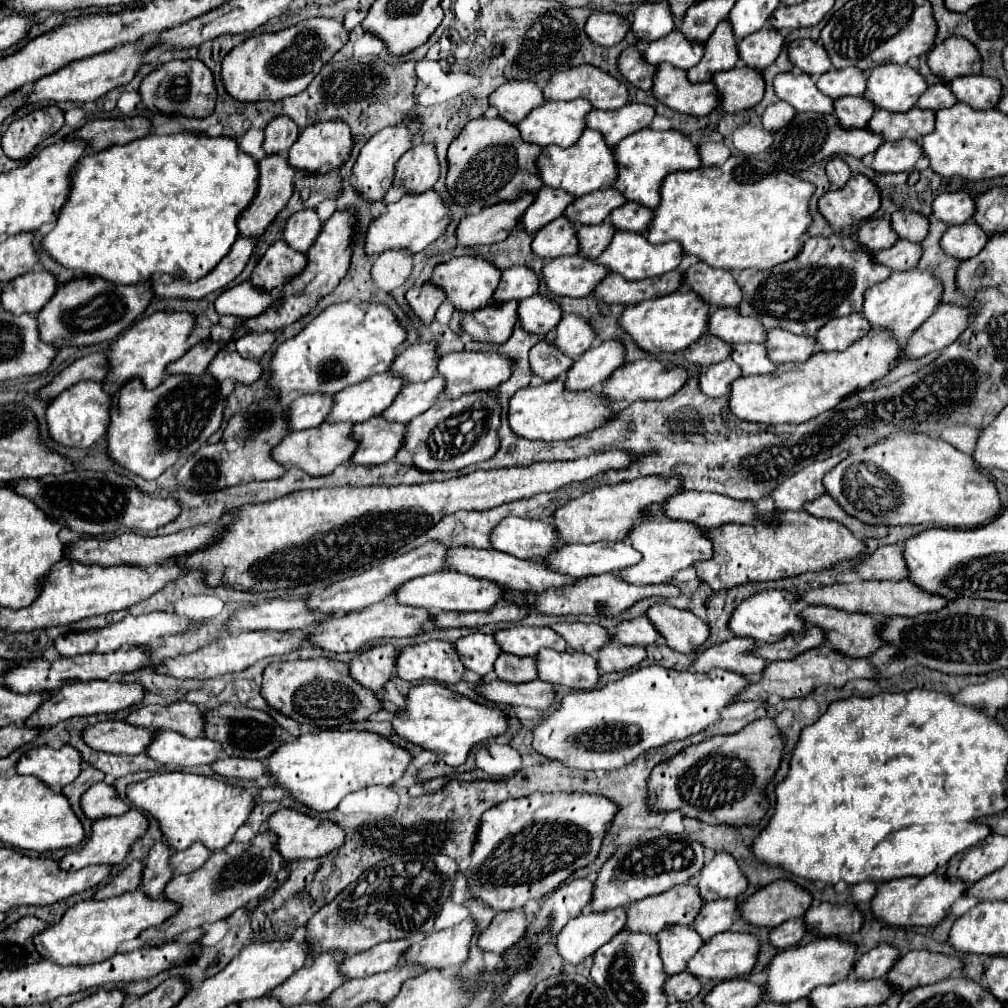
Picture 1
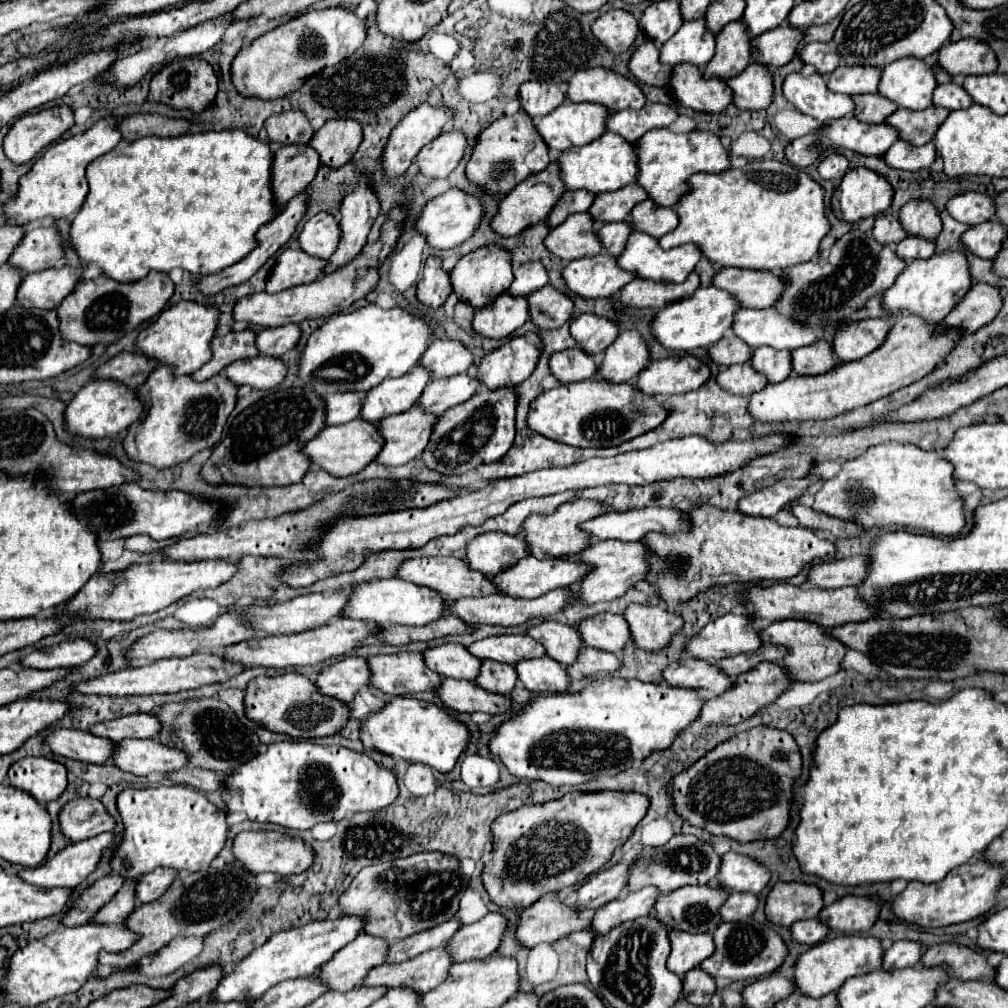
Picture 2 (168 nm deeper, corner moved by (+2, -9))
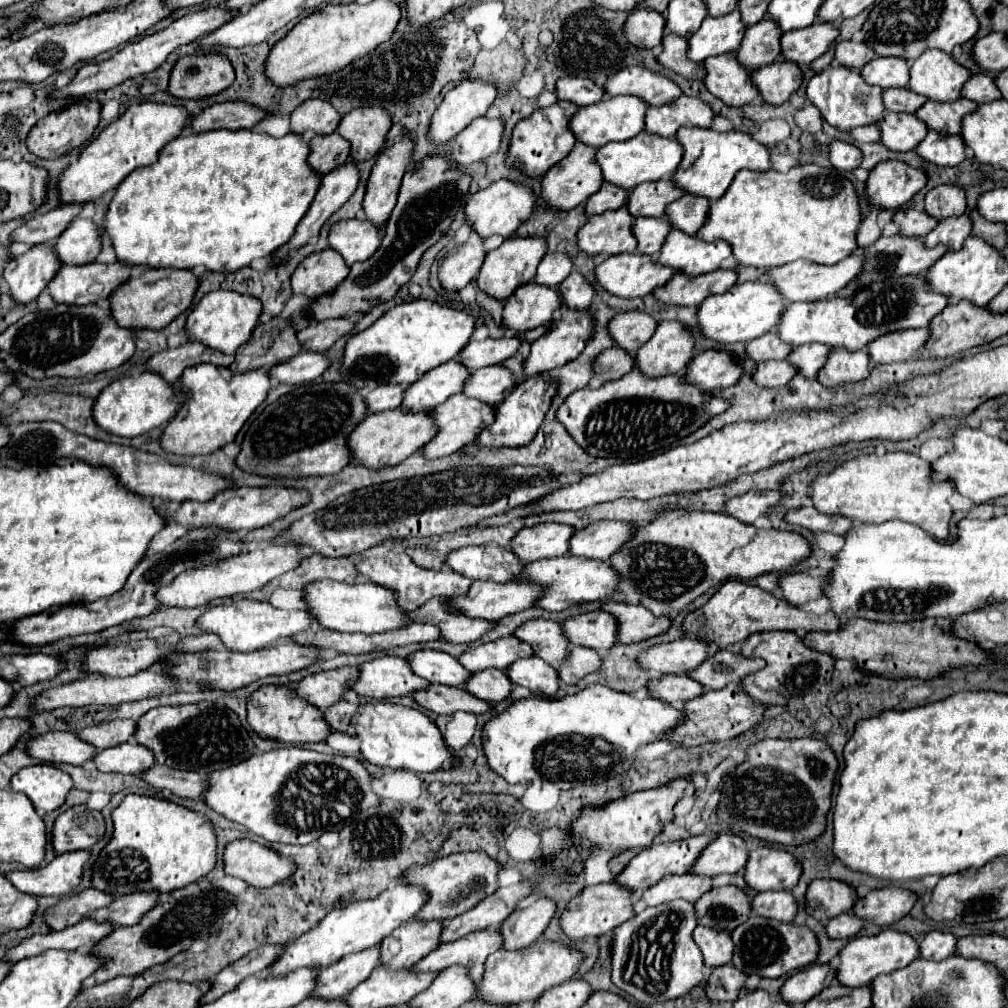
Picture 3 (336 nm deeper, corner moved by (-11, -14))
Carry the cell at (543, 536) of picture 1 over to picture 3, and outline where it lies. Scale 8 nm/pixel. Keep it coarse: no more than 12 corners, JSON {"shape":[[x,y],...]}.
{"shape":[[493,543],[453,551],[447,565],[469,579],[517,579],[525,563]]}

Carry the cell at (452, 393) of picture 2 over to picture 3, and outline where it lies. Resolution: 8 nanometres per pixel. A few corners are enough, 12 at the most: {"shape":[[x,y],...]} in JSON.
{"shape":[[499,365],[469,375],[463,395],[487,405],[501,403],[515,387]]}

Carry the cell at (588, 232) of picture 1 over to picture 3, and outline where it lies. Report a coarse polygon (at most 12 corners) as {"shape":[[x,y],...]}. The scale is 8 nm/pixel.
{"shape":[[639,217],[637,251],[657,255],[671,225],[665,217]]}

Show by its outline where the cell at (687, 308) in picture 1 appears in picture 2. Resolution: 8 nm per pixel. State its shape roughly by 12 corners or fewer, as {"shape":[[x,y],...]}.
{"shape":[[716,286],[668,304],[650,328],[664,348],[718,342],[738,302]]}

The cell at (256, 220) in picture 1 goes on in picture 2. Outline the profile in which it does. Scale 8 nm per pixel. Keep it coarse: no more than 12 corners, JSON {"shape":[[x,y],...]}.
{"shape":[[308,144],[274,154],[272,186],[286,206],[314,180],[320,156]]}

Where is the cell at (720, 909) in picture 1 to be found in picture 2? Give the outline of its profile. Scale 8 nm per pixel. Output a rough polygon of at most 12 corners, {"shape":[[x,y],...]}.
{"shape":[[732,892],[720,914],[724,922],[748,918],[758,908],[752,892]]}

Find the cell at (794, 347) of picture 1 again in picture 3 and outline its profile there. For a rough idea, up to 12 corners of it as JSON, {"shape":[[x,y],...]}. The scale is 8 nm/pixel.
{"shape":[[833,349],[817,381],[835,387],[869,377],[869,355]]}

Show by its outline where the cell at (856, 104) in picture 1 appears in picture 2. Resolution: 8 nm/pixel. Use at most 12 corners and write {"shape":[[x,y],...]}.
{"shape":[[856,94],[854,116],[884,122],[898,104],[882,94]]}

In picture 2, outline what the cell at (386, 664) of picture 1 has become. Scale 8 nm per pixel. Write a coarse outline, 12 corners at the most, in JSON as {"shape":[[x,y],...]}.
{"shape":[[350,656],[314,680],[320,694],[352,702],[368,686],[366,658]]}

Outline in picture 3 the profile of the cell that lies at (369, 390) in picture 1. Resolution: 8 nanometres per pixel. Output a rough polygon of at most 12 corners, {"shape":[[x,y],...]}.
{"shape":[[455,359],[405,389],[401,409],[433,411],[463,389],[469,369]]}

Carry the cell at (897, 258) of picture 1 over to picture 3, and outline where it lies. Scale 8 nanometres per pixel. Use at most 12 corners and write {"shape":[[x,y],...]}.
{"shape":[[967,213],[949,217],[925,237],[925,247],[957,251],[971,233]]}

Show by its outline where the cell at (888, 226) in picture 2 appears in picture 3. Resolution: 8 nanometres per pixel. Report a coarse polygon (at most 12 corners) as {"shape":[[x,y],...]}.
{"shape":[[899,209],[893,221],[901,235],[923,239],[937,225],[917,209]]}

